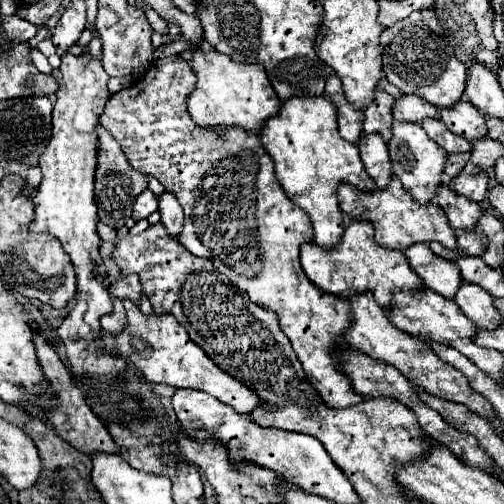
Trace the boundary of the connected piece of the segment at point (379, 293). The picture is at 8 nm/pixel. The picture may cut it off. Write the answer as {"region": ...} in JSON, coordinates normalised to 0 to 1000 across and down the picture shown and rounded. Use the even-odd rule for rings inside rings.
{"region":[[[698,438],[679,466],[679,482],[655,498],[631,490],[627,482],[607,482],[595,494],[595,518],[607,550],[643,581],[694,593],[698,585],[734,577],[746,601],[762,613],[778,605],[778,581],[786,577],[833,577],[841,569],[837,554],[817,542],[817,530],[798,498],[762,494],[742,478],[738,442]]]}

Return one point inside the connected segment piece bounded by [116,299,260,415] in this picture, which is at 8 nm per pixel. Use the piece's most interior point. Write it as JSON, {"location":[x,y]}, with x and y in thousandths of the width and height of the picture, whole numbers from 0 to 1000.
{"location":[319,692]}

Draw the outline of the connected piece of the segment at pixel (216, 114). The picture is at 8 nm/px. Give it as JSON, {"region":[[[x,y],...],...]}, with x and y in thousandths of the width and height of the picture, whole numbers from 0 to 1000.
{"region":[[[401,93],[381,101],[381,121],[377,121],[393,169],[389,181],[373,192],[373,224],[385,244],[397,252],[413,256],[452,256],[452,252],[476,252],[492,264],[512,268],[524,240],[552,228],[560,200],[552,188],[540,181],[540,169],[528,153],[524,133],[500,125],[468,125],[452,117],[452,109],[433,105],[425,97],[405,101]]]}

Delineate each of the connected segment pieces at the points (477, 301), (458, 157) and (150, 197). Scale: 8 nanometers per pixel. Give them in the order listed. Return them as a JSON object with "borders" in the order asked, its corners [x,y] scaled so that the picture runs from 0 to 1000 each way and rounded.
{"borders":[[[[917,562],[901,597],[921,617],[921,625],[944,641],[944,649],[976,657],[980,649],[996,645],[996,625],[980,609],[980,589],[968,585],[956,569]]],[[[897,304],[897,308],[889,308],[885,335],[881,335],[885,351],[889,351],[889,355],[901,355],[901,351],[921,335],[921,327],[925,327],[929,319],[933,319],[933,304]]],[[[290,375],[282,379],[270,395],[266,395],[266,407],[262,407],[262,431],[274,438],[274,435],[290,435],[294,427],[302,427],[306,419],[313,419],[313,395],[310,387]]]]}

